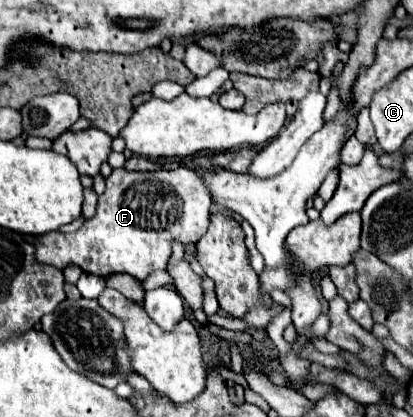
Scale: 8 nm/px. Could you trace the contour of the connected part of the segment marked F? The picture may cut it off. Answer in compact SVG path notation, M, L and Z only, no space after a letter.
M114 169L106 179L106 191L98 197L98 211L74 233L46 233L36 237L36 259L44 265L64 269L78 265L84 273L108 277L128 273L144 281L152 271L166 269L172 255L170 241L180 239L184 245L196 243L208 229L210 191L192 169L130 173Z

